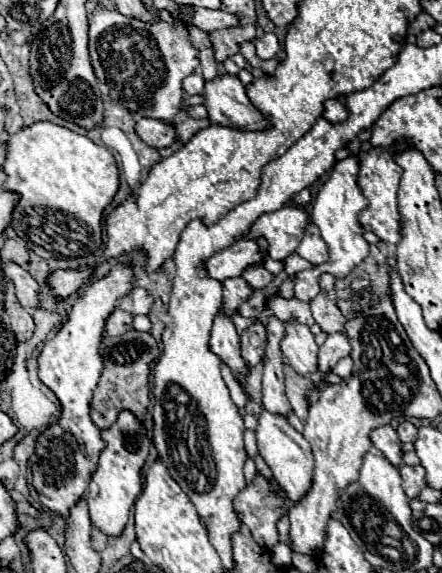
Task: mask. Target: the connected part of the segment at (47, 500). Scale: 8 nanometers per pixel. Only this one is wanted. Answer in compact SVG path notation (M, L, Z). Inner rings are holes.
M116 265L102 281L86 287L84 295L74 303L68 321L52 337L38 357L38 377L54 391L62 403L62 411L56 423L36 439L36 461L30 465L32 485L40 497L40 503L60 517L68 517L70 509L80 503L88 491L88 483L98 467L98 457L106 449L100 429L90 419L92 393L102 373L102 361L98 357L98 345L102 341L102 327L106 317L120 305L120 301L132 291L132 267Z

